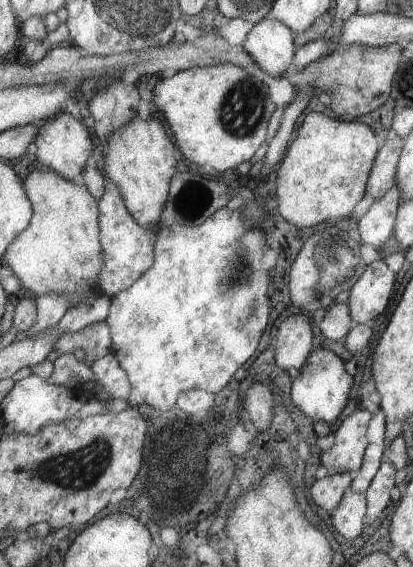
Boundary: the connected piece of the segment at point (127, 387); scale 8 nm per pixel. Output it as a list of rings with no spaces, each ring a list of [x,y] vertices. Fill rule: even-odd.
[[[110,353],[108,357],[94,363],[92,369],[96,373],[96,383],[106,387],[108,393],[114,395],[114,399],[124,397],[128,401],[134,385],[130,381],[130,373],[124,371],[124,367],[120,365],[120,361],[118,361],[118,357],[114,353]]]

